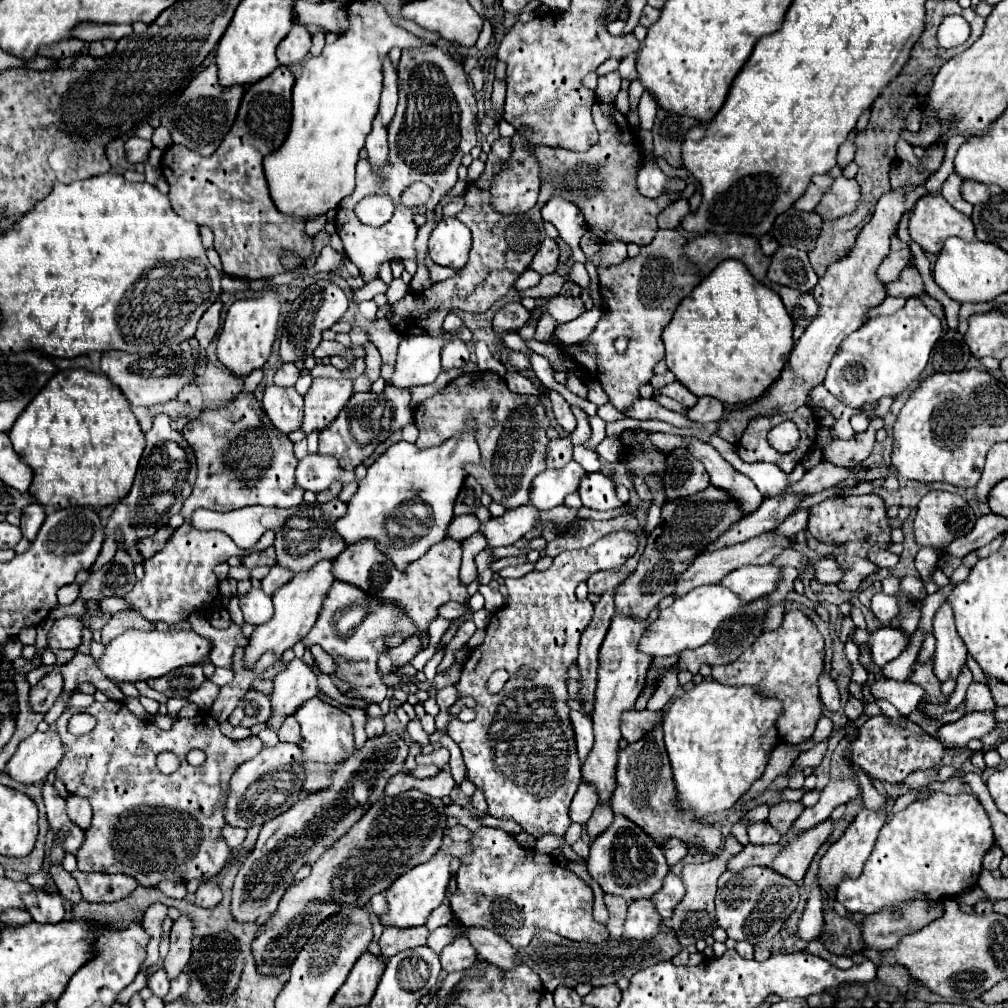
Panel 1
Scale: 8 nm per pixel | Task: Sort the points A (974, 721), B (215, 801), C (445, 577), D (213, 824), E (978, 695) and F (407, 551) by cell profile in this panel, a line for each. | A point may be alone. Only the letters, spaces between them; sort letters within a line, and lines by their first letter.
A
B D
C
E
F

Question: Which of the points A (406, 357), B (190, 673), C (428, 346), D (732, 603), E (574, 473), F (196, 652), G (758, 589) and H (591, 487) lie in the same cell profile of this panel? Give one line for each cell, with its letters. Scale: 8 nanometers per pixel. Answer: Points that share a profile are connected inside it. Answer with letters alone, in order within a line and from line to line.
A C
B
D
E
F
G
H

